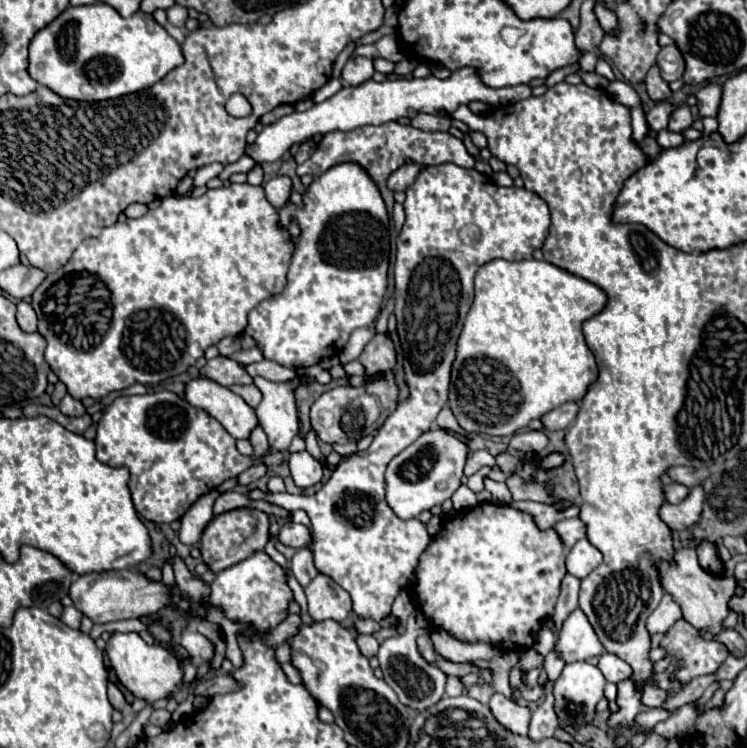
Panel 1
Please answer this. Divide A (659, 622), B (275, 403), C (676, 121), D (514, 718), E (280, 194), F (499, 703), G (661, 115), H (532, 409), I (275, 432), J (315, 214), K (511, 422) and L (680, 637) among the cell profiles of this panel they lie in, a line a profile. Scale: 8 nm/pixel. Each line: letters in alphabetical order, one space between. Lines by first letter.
A
B I
C
D F
E
G
H K
J
L

